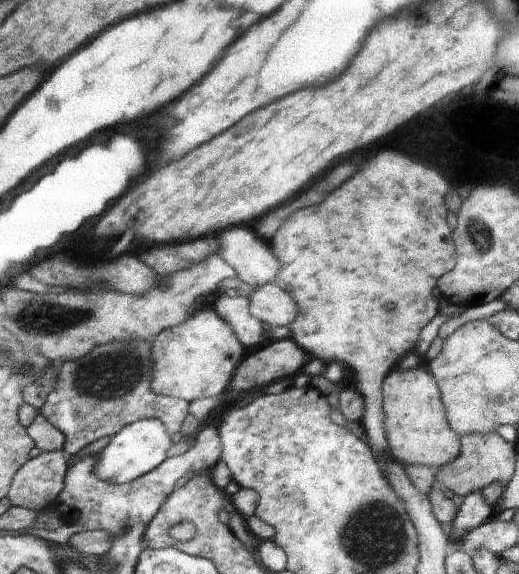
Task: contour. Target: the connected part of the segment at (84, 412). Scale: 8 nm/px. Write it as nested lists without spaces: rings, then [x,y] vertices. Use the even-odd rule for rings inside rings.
[[[127,339],[125,343],[101,345],[93,355],[88,353],[84,358],[63,363],[39,413],[65,435],[62,450],[67,455],[73,457],[102,437],[115,436],[126,426],[146,418],[163,421],[171,435],[177,434],[187,419],[187,402],[157,396],[152,391],[154,360],[151,351],[149,341]]]

